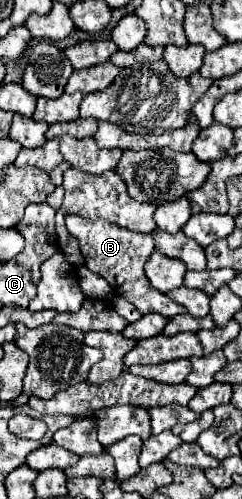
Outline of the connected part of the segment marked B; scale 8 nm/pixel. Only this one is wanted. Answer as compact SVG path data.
M67 215L65 223L69 233L73 233L73 237L79 239L81 253L85 257L85 267L89 267L89 271L93 271L95 275L101 275L113 287L113 291L117 295L121 295L123 299L127 299L129 303L133 303L137 307L137 311L141 311L141 315L159 313L159 315L171 319L179 313L185 313L185 307L177 305L165 293L157 291L145 277L143 265L147 263L149 255L155 251L153 235L129 231L129 229L123 229L123 227L117 227L117 225L105 223L105 221L83 219L79 215Z

